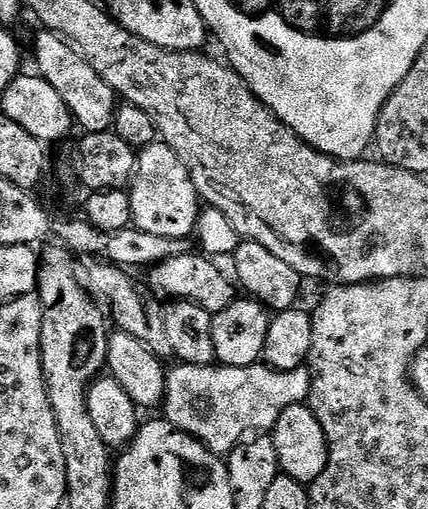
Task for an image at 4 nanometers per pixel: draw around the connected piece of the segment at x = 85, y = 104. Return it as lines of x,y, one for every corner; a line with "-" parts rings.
43,32
35,42
35,62
38,73
49,82
57,92
61,92
61,100
71,110
72,119
84,126
87,134
101,134
112,129
115,122
115,90
101,80
101,76
93,69
83,55
71,45
67,39
54,32

